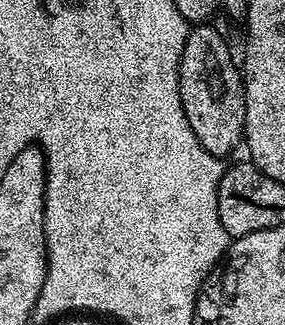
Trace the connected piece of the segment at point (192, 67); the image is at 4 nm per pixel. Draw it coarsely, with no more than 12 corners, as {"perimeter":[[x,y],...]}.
{"perimeter":[[218,28],[189,30],[180,100],[202,149],[244,138],[244,81]]}

